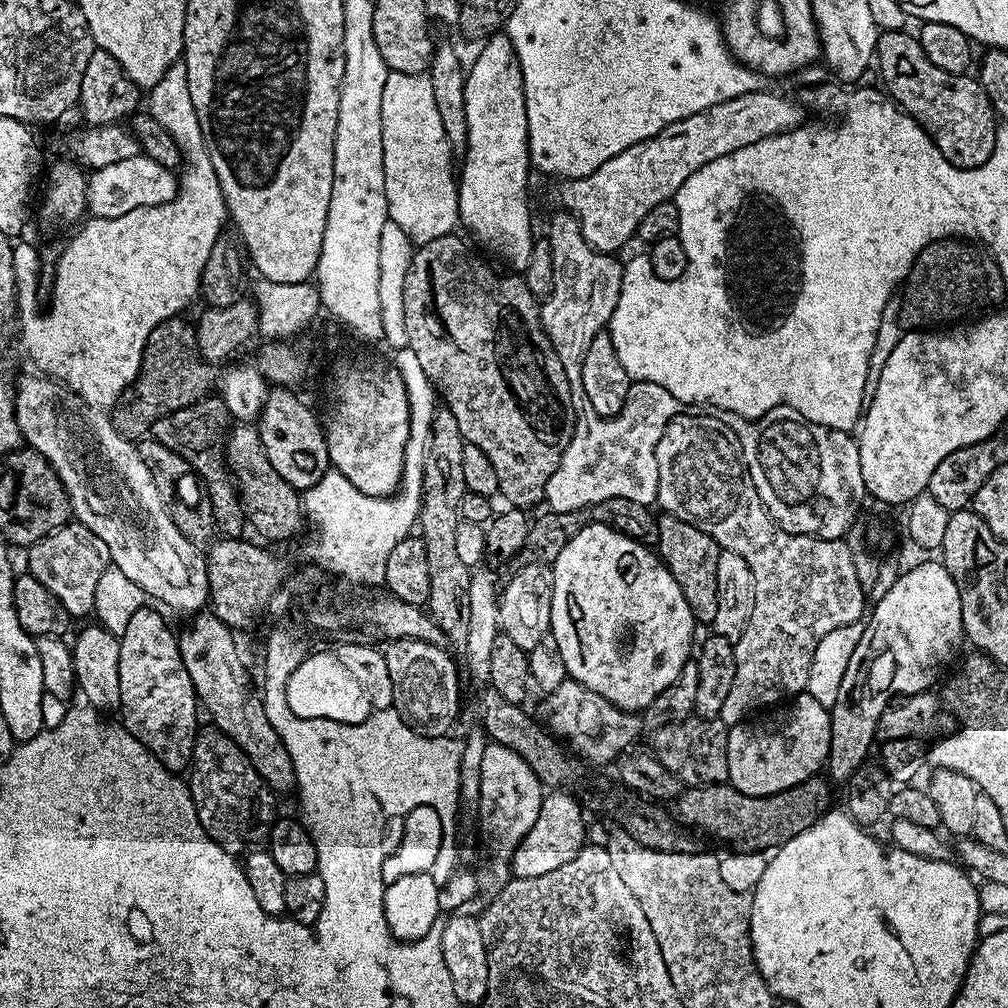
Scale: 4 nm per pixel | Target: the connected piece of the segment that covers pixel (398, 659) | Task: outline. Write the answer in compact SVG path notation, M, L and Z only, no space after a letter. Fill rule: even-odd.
M393 640L383 649L386 670L392 683L392 708L418 734L447 736L453 731L452 723L460 712L460 680L456 677L456 664L443 651L441 645L421 640Z

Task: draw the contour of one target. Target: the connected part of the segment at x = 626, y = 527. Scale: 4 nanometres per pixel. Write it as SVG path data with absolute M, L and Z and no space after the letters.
M610 498L601 504L593 504L590 511L587 508L579 508L577 512L553 512L545 511L545 516L540 516L531 521L526 534L526 542L524 543L524 552L549 552L553 557L562 554L562 546L566 546L566 542L570 542L570 538L574 538L574 534L578 534L578 530L582 530L590 523L607 524L616 532L622 532L630 537L631 540L638 540L645 546L658 545L658 519L652 516L653 509L647 504L639 504L638 502L630 502L630 498Z

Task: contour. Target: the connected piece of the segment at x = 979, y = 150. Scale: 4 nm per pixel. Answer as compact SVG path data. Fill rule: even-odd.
M908 30L881 31L876 38L874 64L877 69L880 67L880 76L884 79L883 87L887 95L891 96L904 111L911 114L924 127L925 132L936 143L942 158L946 158L948 164L953 164L955 168L977 168L992 157L998 115L979 79L972 77L971 80L971 75L968 74L955 76L946 70L938 70L938 66L934 66L930 58L926 58L926 50L922 50L919 39L913 33L911 36Z

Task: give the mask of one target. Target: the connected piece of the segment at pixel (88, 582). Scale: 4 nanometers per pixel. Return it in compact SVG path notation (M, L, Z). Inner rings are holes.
M69 522L32 545L27 549L26 556L27 571L38 578L38 582L42 582L42 586L58 598L58 602L62 602L69 617L89 615L93 611L98 580L110 565L110 550L106 550L106 542L102 542L98 534L86 526Z

